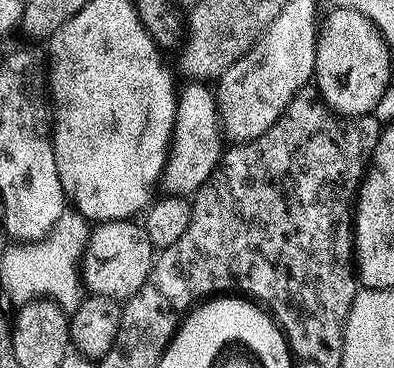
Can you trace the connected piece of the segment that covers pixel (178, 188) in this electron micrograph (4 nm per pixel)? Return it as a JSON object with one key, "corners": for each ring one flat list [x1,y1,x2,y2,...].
{"corners":[[187,83,177,93,177,116,167,166,161,185,171,195,193,195,211,178,225,152,224,134,221,132,219,103,212,86,207,83]]}

